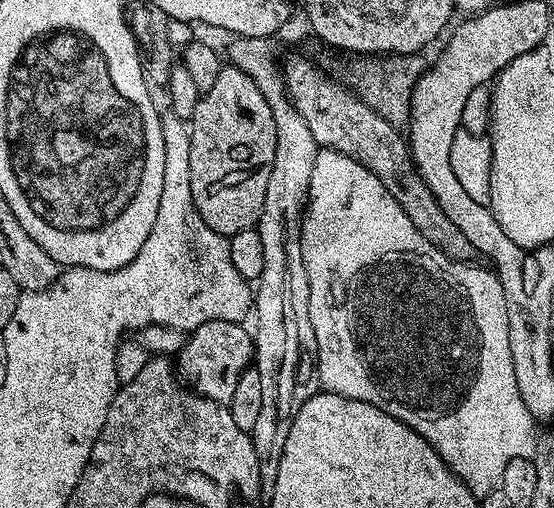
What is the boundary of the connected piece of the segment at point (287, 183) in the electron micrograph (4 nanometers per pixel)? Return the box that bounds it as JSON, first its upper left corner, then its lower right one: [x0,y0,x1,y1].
[228,37,319,491]

